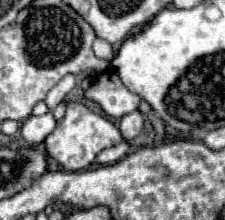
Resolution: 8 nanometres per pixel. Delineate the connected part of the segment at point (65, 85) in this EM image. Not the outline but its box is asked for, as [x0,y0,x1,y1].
[47,74,75,110]

